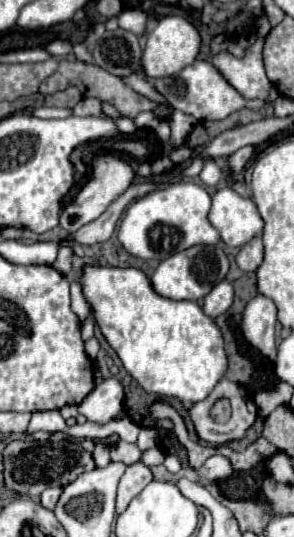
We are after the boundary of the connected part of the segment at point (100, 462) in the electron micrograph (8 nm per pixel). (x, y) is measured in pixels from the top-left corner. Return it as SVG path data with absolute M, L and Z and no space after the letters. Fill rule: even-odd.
M96 443L96 449L94 449L94 459L96 459L96 465L98 467L106 467L110 463L110 455L108 455L108 447L104 443Z

